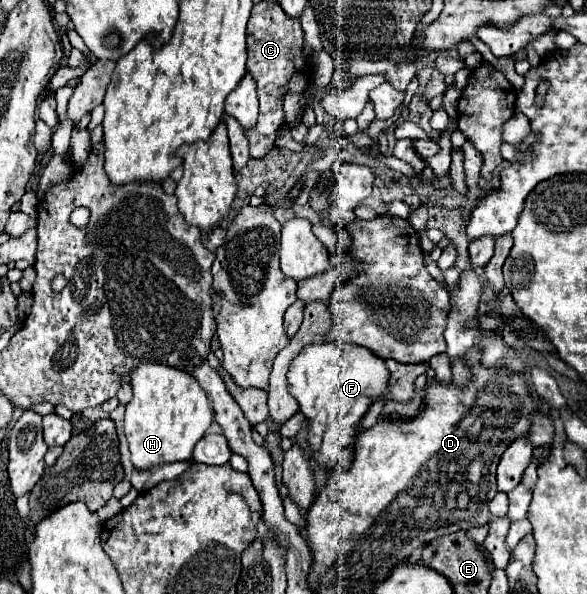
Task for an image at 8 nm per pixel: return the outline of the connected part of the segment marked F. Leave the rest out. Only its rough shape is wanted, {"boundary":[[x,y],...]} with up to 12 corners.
{"boundary":[[306,345],[288,383],[318,463],[348,469],[358,423],[388,393],[384,359]]}

